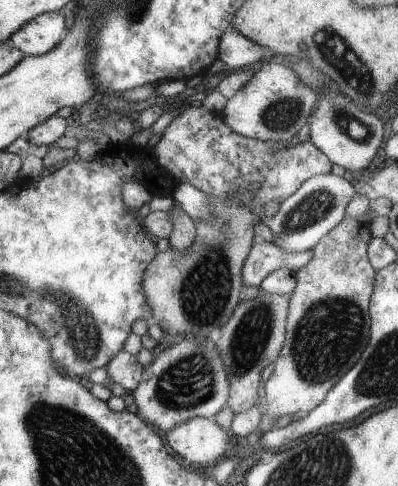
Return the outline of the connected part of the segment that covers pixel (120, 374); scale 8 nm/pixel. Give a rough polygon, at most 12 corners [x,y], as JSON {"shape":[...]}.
{"shape":[[122,350],[106,368],[114,383],[133,394],[145,367]]}

